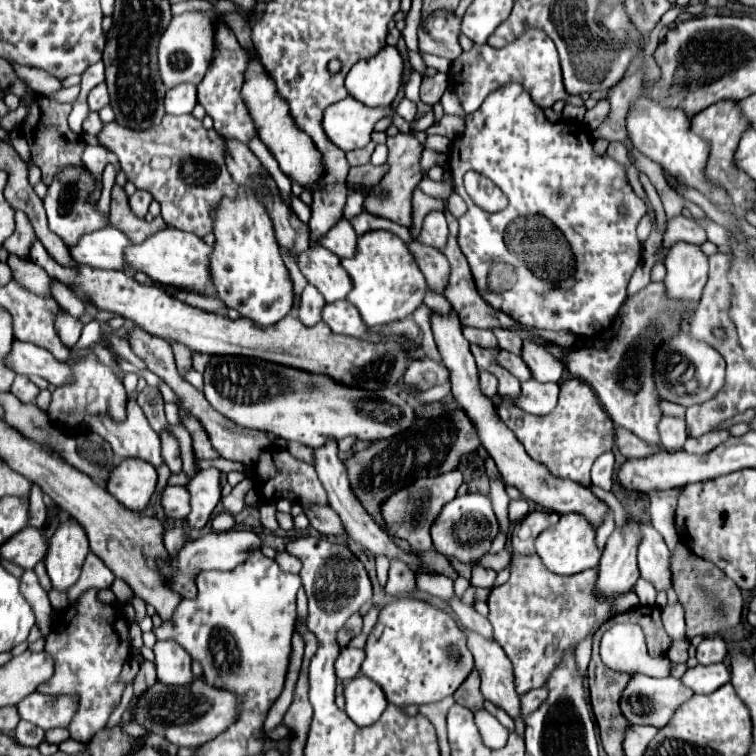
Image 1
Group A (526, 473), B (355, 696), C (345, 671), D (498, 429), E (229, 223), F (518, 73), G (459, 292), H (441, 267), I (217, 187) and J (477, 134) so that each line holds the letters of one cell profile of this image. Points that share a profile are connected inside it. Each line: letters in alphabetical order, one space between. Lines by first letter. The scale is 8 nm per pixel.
A D
B
C
E
F
G
H
I
J

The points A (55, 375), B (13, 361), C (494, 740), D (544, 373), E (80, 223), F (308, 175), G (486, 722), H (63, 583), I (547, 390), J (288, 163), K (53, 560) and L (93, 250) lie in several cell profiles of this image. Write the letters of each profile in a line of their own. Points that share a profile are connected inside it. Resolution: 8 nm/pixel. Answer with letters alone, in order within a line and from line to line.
A B
C G
D
E
F J
H K
I
L

